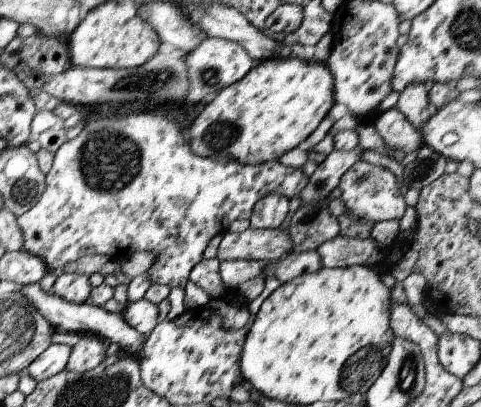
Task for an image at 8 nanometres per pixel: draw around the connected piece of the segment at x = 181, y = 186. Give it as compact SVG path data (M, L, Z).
M163 113L129 114L119 117L107 116L107 118L92 119L90 122L83 124L81 134L75 140L68 140L65 144L62 144L61 148L55 152L51 170L46 174L45 190L41 194L39 202L33 208L24 212L22 216L17 217L17 223L21 228L24 241L23 249L43 259L49 271L59 271L68 263L77 261L86 255L104 255L109 256L113 261L123 262L127 261L135 252L152 251L155 255L159 255L169 248L169 250L173 250L175 260L179 256L179 276L163 276L163 282L153 282L153 284L167 284L167 287L170 289L177 286L184 288L190 278L191 270L201 260L204 260L203 253L209 241L217 235L228 233L229 222L233 222L237 218L237 214L239 214L239 204L241 204L241 216L243 216L243 219L249 219L254 205L261 197L265 197L270 193L276 193L291 199L296 194L302 193L308 184L309 178L303 174L301 168L283 166L278 160L258 163L257 165L245 165L239 163L235 158L213 159L198 156L195 152L192 152L189 140L183 138L183 134L181 134L183 131L179 130L175 120L167 118Z

